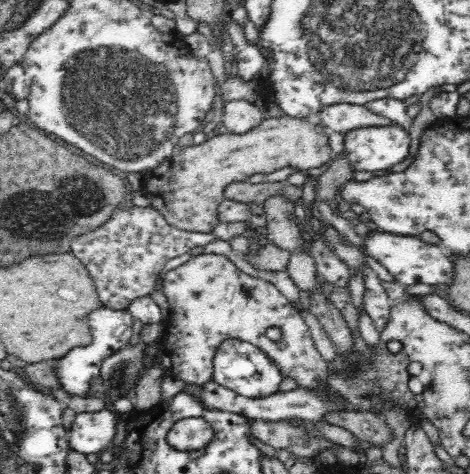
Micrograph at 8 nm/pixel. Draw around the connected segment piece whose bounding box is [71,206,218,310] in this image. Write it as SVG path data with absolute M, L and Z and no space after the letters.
M122 206L121 208L116 209L112 212L112 216L108 218L102 226L99 226L97 229L94 229L92 232L81 234L76 238L72 238L71 240L71 254L74 254L77 259L82 261L82 264L88 269L88 273L90 273L90 277L92 277L92 281L94 281L94 285L96 285L96 291L98 291L98 297L100 297L101 306L104 306L109 309L114 310L124 310L128 305L131 304L135 298L140 298L146 295L150 295L154 290L154 282L156 282L156 278L161 271L164 271L167 266L178 262L179 260L183 260L188 255L189 251L198 246L205 247L210 242L214 242L218 236L214 233L197 233L197 232L188 232L171 224L168 224L168 221L164 218L162 213L158 212L156 209L151 207L137 207L132 206L130 208L126 206Z

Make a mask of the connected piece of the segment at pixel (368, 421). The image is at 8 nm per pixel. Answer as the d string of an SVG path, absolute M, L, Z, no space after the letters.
M340 411L328 412L320 421L326 421L336 426L346 428L359 438L369 442L370 445L381 446L392 440L392 430L388 427L383 416L370 412Z

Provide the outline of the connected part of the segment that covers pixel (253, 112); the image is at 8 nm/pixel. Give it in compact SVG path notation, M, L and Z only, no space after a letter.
M232 100L223 108L223 123L230 133L242 134L256 128L263 120L261 109L246 100Z

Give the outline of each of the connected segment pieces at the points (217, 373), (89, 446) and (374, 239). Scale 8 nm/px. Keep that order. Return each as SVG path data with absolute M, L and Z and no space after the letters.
M228 339L220 344L213 360L212 381L234 391L246 398L260 399L262 396L276 394L284 375L278 365L254 344L240 340Z
M110 405L97 412L78 413L72 428L68 432L69 446L72 450L81 452L84 455L100 454L108 447L114 437L119 437L120 418L119 413L112 409Z
M370 231L364 237L366 255L375 258L392 274L395 282L401 285L412 286L412 284L450 284L454 278L454 264L452 260L442 252L443 247L437 244L426 244L419 236L405 237L392 233Z

